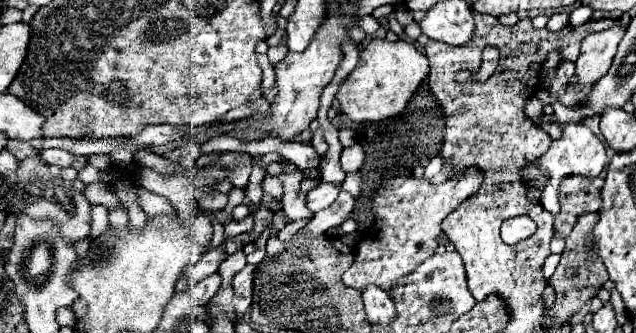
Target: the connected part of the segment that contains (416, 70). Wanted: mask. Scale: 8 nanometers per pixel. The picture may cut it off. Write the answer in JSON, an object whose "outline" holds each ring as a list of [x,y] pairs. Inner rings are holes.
{"outline":[[[374,38],[360,52],[358,66],[344,80],[336,98],[340,102],[342,112],[354,122],[380,122],[394,118],[406,110],[412,94],[420,88],[422,80],[428,74],[428,58],[420,54],[412,44],[398,40],[378,40]]]}

